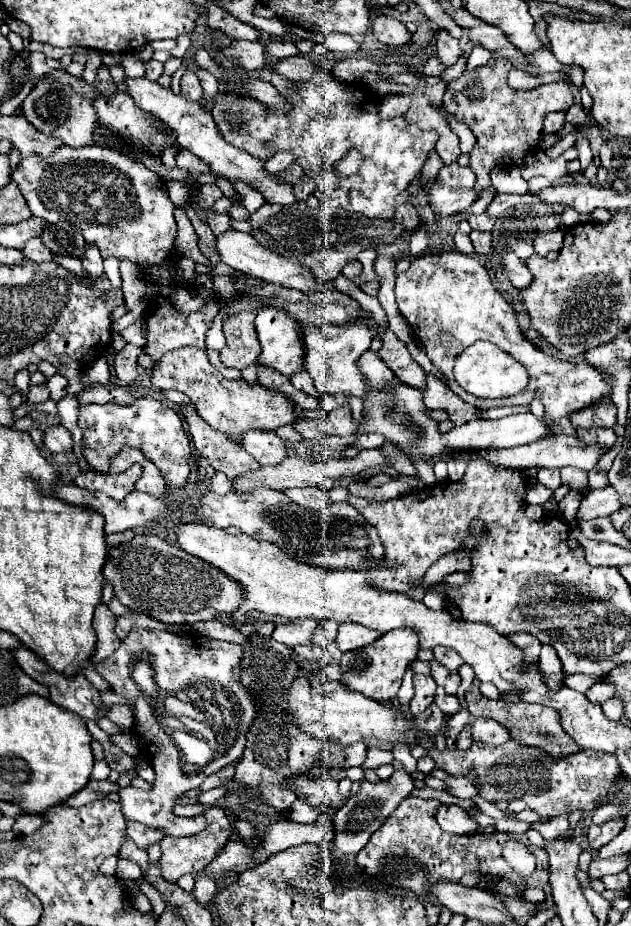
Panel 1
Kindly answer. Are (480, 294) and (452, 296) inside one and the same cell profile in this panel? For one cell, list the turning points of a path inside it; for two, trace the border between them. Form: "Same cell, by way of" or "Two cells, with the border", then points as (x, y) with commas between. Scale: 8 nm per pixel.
Same cell, by way of (468, 301)

